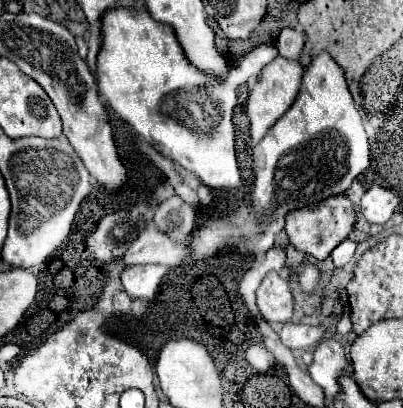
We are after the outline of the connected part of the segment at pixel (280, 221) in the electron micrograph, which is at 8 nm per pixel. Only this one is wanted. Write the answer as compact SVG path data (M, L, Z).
M320 52L312 58L310 66L304 70L300 92L290 106L290 110L270 128L270 132L262 138L262 142L254 148L254 190L248 198L248 210L244 216L234 216L230 212L224 218L214 218L204 222L202 228L196 228L186 242L172 240L166 232L160 232L154 228L154 222L146 224L144 230L138 232L138 238L132 242L128 252L124 254L122 262L126 266L130 264L172 264L176 260L204 260L214 254L218 254L224 248L230 248L242 256L260 256L266 254L272 246L276 236L284 228L284 216L290 210L298 210L310 204L316 204L320 200L326 200L330 196L344 194L354 178L362 174L370 166L370 144L366 130L362 126L362 118L354 106L352 94L348 90L344 70L328 56L328 52Z

